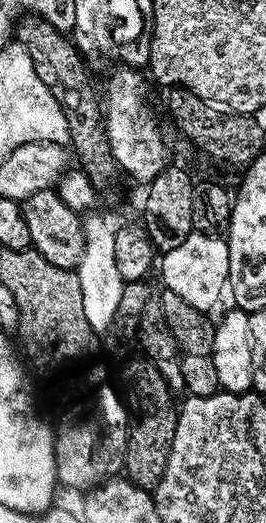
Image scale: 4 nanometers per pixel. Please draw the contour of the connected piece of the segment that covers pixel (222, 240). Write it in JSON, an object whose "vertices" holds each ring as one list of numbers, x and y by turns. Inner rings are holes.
{"vertices":[[196,231,187,235,187,239,164,254,159,261,164,288,175,291,179,299,187,299,191,307,202,311,213,311,217,300,227,289,229,280,229,242,224,236,212,237],[162,260,162,261,161,261]]}

